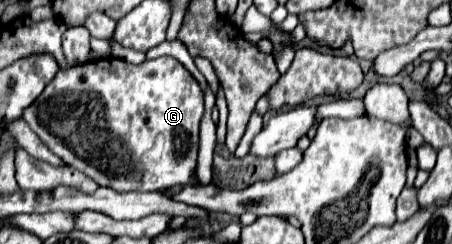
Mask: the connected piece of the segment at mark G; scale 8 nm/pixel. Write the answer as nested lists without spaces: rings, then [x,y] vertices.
[[[102,58],[102,60],[94,60],[94,62],[90,60],[82,66],[74,66],[64,72],[58,72],[56,78],[48,84],[48,88],[44,88],[44,92],[40,94],[40,100],[36,100],[36,104],[32,104],[32,108],[28,108],[28,112],[24,112],[24,120],[28,122],[32,132],[36,132],[36,136],[48,146],[50,152],[54,152],[58,158],[62,158],[62,162],[66,166],[72,166],[72,168],[80,170],[82,174],[90,176],[98,186],[106,186],[116,192],[160,192],[160,190],[166,190],[172,186],[198,186],[196,158],[198,158],[198,126],[200,126],[202,114],[204,114],[204,96],[202,96],[200,84],[174,58],[146,60],[140,66],[132,66],[120,58]]]

